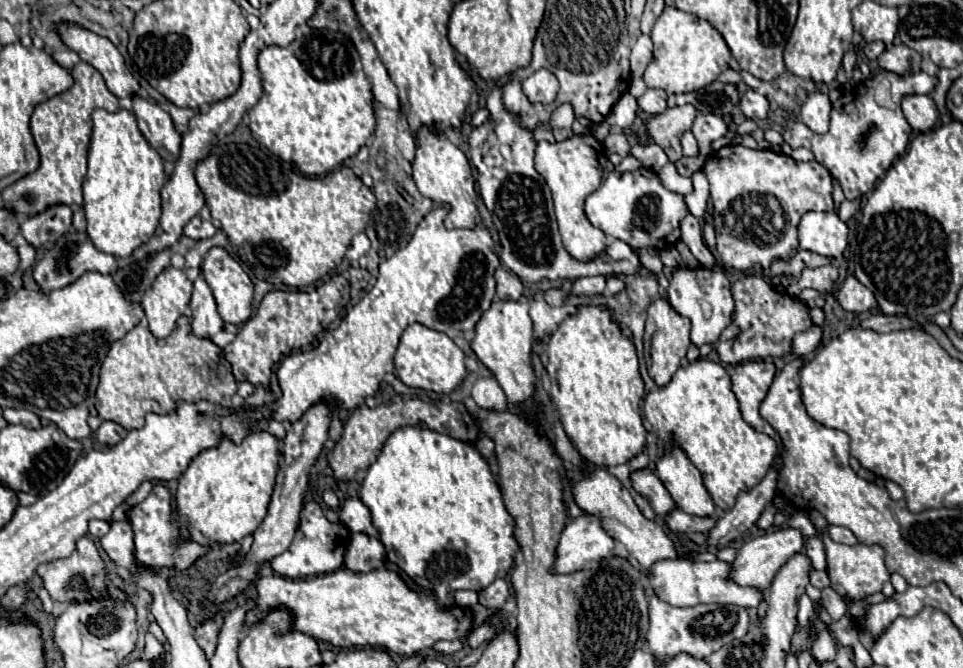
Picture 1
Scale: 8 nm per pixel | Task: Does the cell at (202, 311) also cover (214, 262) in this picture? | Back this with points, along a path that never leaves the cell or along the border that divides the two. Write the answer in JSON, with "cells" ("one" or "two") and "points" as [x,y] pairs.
{"cells":"two","points":[[201,275],[203,275],[205,282],[209,285],[215,297],[219,316],[221,316],[226,325]]}

